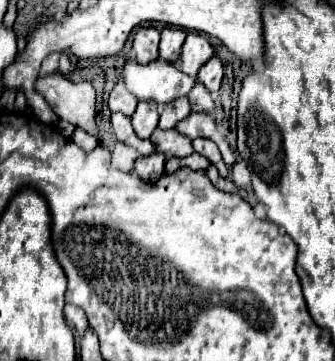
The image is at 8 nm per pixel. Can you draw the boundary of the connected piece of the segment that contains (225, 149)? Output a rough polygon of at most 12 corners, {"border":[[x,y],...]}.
{"border":[[189,114],[175,130],[183,136],[213,140],[225,164],[235,164],[235,154],[215,128],[209,114]]}

